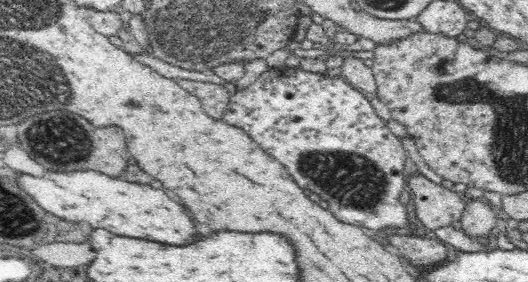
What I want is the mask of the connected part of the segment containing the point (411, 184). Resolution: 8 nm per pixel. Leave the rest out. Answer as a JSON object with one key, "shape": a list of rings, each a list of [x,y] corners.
{"shape":[[[412,166],[406,175],[406,189],[413,194],[415,217],[427,229],[451,226],[465,209],[465,195],[434,183]]]}

